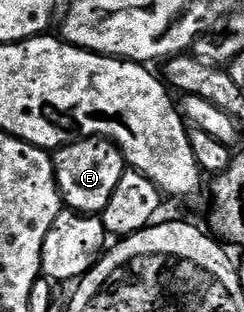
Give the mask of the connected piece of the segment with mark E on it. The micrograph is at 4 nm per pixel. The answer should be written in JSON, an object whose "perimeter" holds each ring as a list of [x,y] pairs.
{"perimeter":[[[82,137],[79,141],[63,145],[52,153],[52,162],[61,202],[73,213],[89,215],[103,213],[126,168],[122,151],[115,141],[109,141],[107,137]]]}

